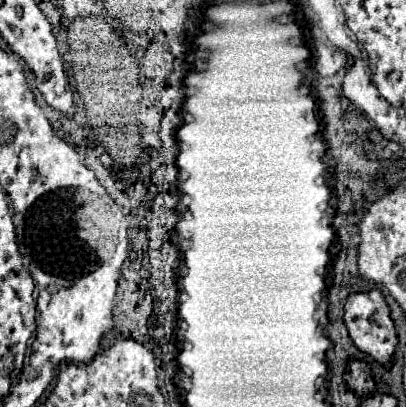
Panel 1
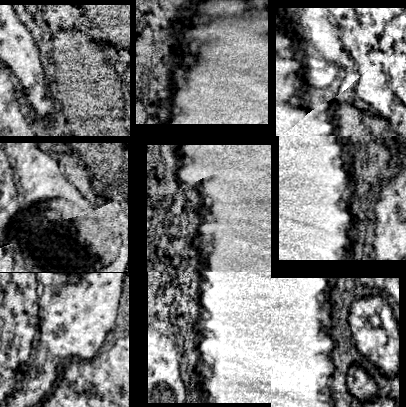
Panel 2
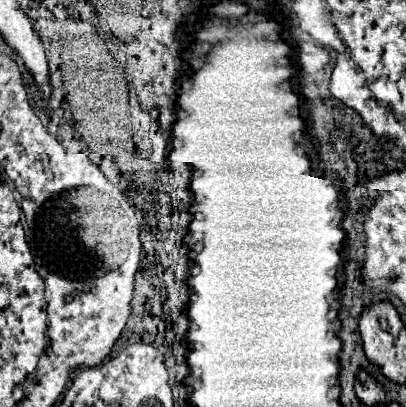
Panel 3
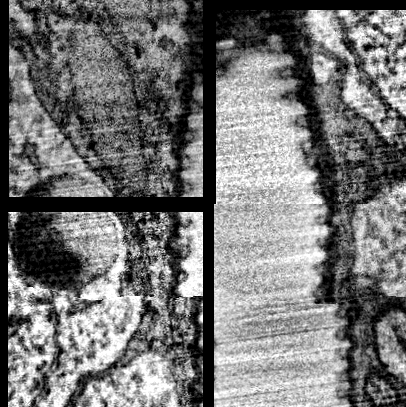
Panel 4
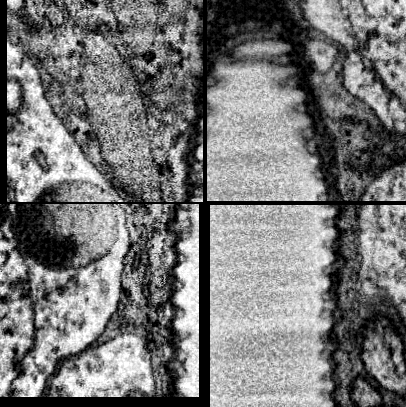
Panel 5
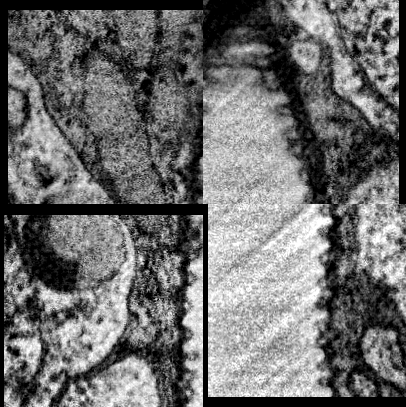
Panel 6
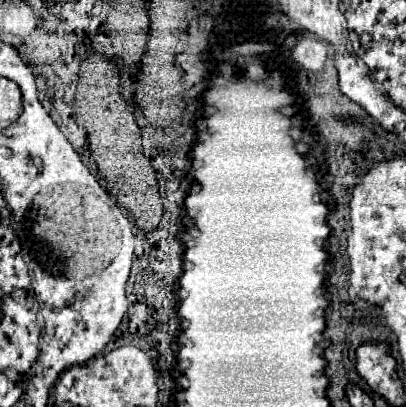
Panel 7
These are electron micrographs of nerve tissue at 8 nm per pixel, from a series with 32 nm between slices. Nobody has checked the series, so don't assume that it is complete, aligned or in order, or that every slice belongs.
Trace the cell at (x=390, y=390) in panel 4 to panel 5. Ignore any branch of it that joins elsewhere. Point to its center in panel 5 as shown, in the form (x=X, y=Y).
(x=368, y=398)

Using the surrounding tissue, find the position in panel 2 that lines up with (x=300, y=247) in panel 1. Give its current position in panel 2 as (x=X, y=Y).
(x=319, y=230)

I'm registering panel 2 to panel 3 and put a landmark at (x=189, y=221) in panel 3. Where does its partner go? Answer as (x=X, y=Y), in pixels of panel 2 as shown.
(x=200, y=222)

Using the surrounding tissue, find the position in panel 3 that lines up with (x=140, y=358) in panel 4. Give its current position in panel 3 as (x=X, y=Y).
(x=131, y=351)

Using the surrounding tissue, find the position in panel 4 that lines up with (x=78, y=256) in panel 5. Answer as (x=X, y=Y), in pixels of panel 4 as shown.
(x=78, y=274)

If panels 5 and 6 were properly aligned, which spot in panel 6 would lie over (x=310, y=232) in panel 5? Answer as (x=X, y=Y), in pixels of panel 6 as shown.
(x=308, y=221)

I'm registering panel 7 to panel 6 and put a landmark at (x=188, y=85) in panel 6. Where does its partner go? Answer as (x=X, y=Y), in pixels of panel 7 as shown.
(x=180, y=76)

